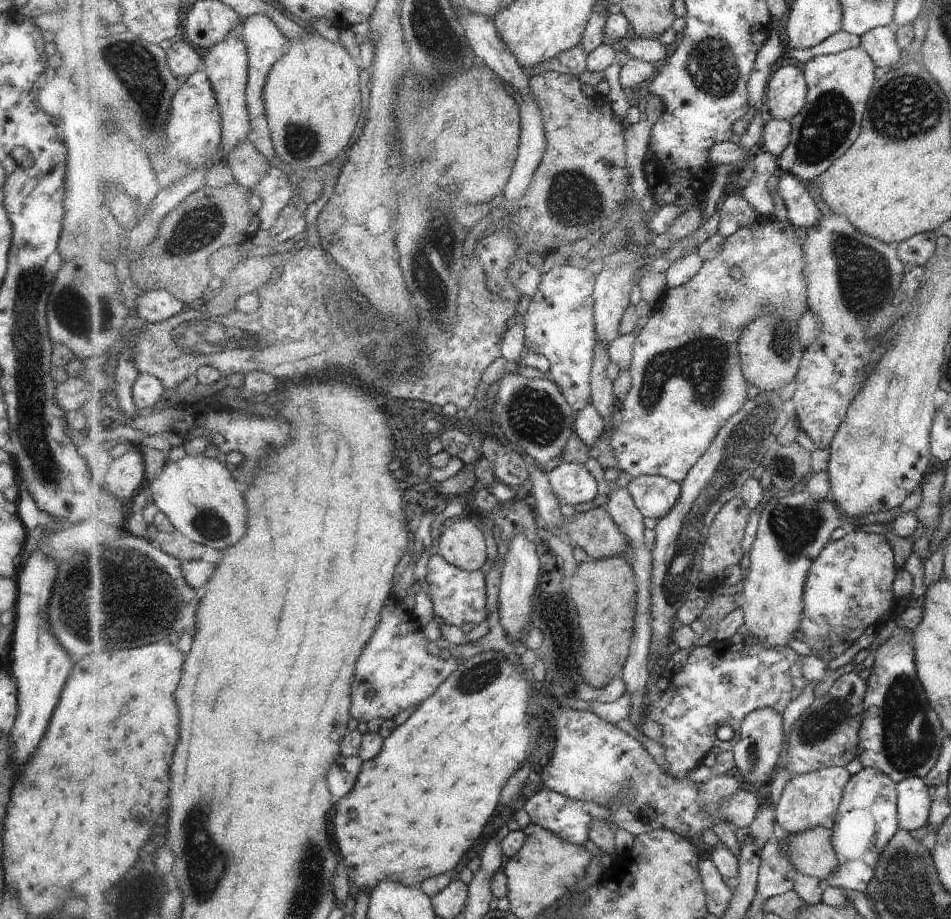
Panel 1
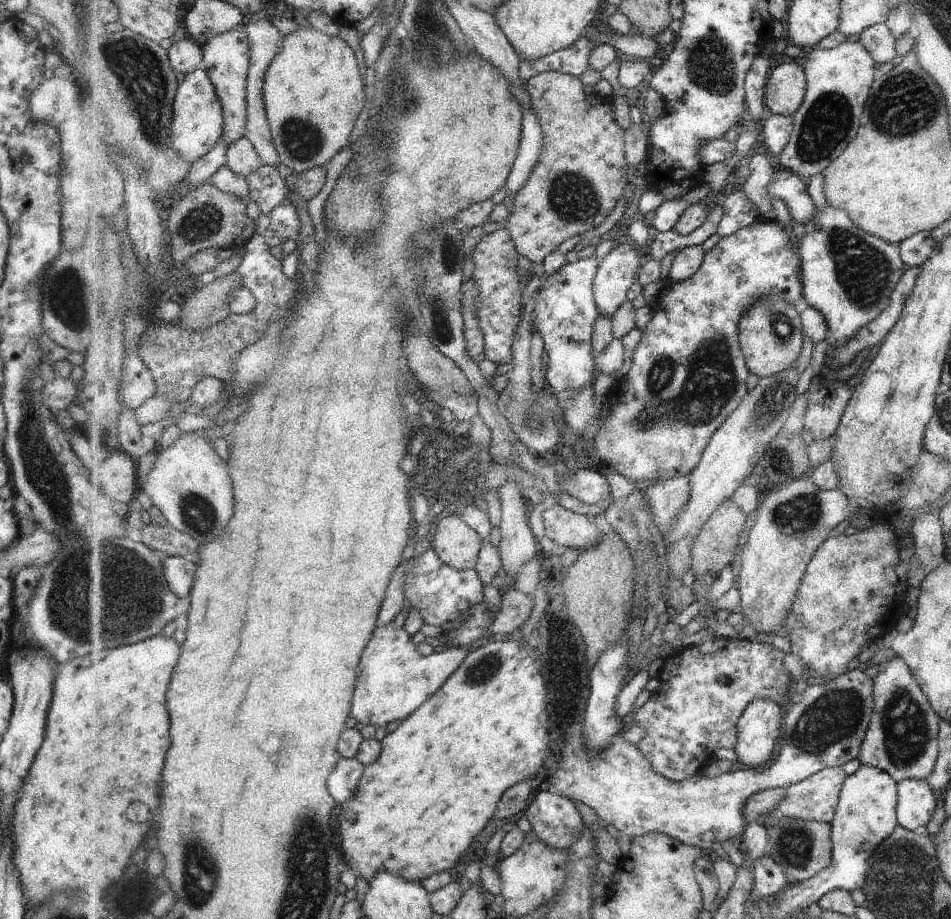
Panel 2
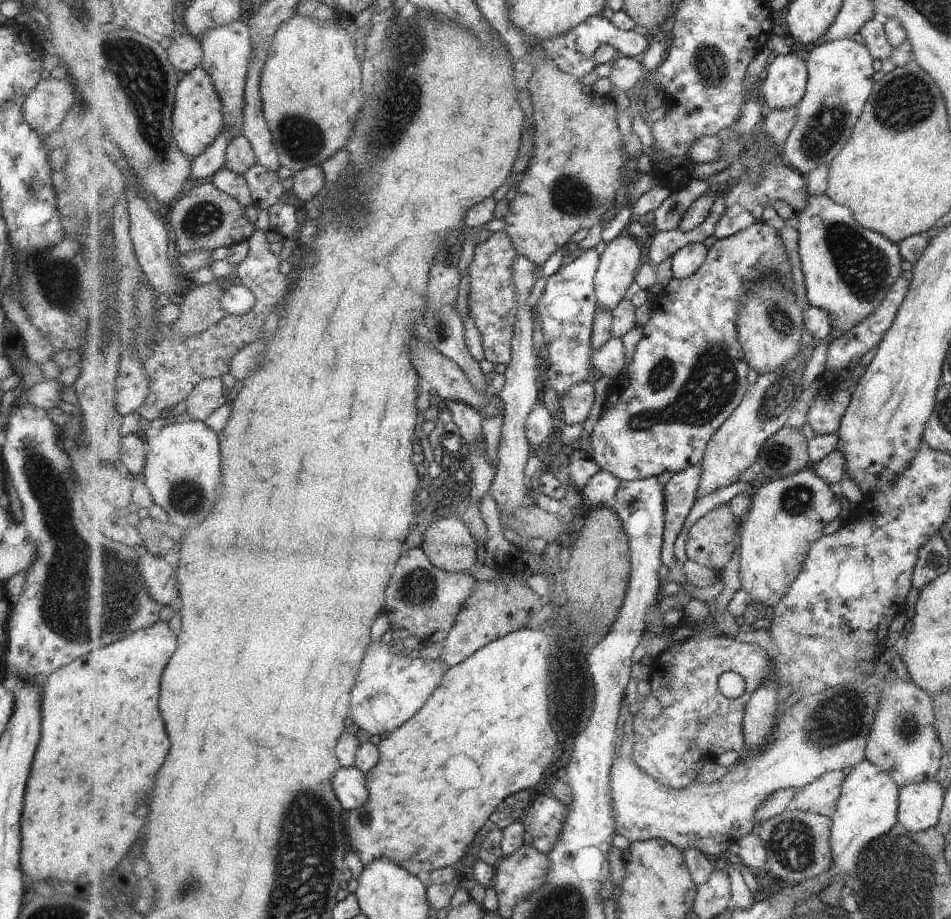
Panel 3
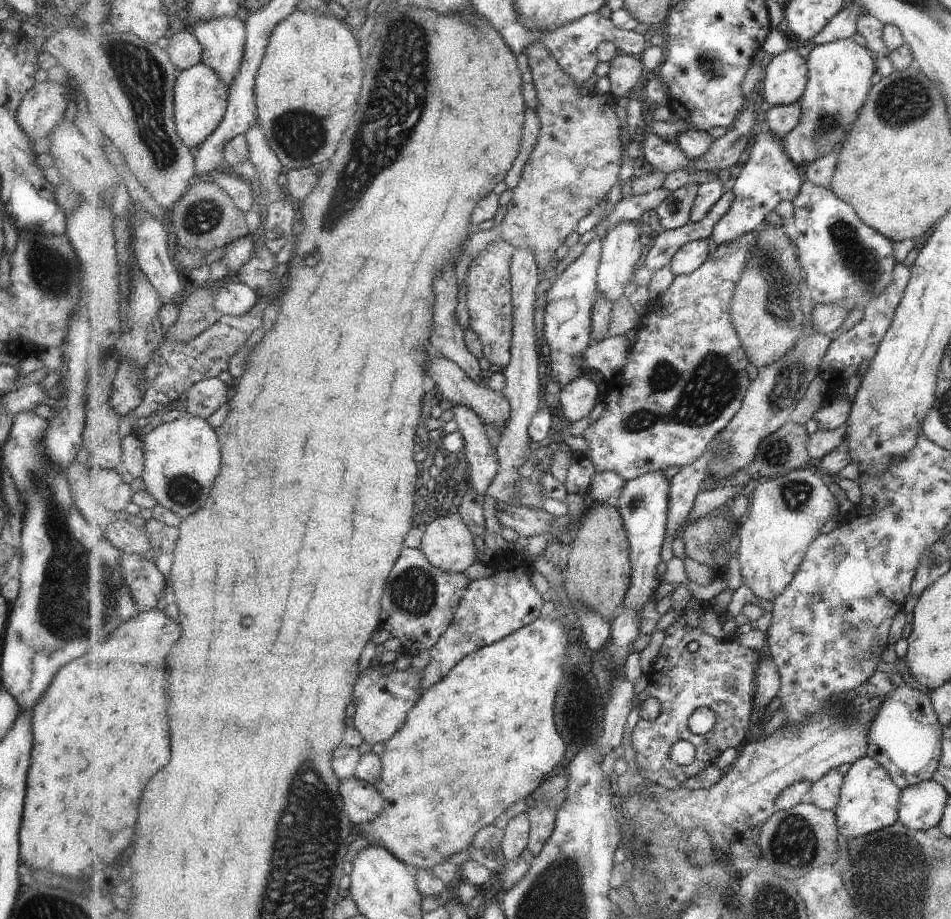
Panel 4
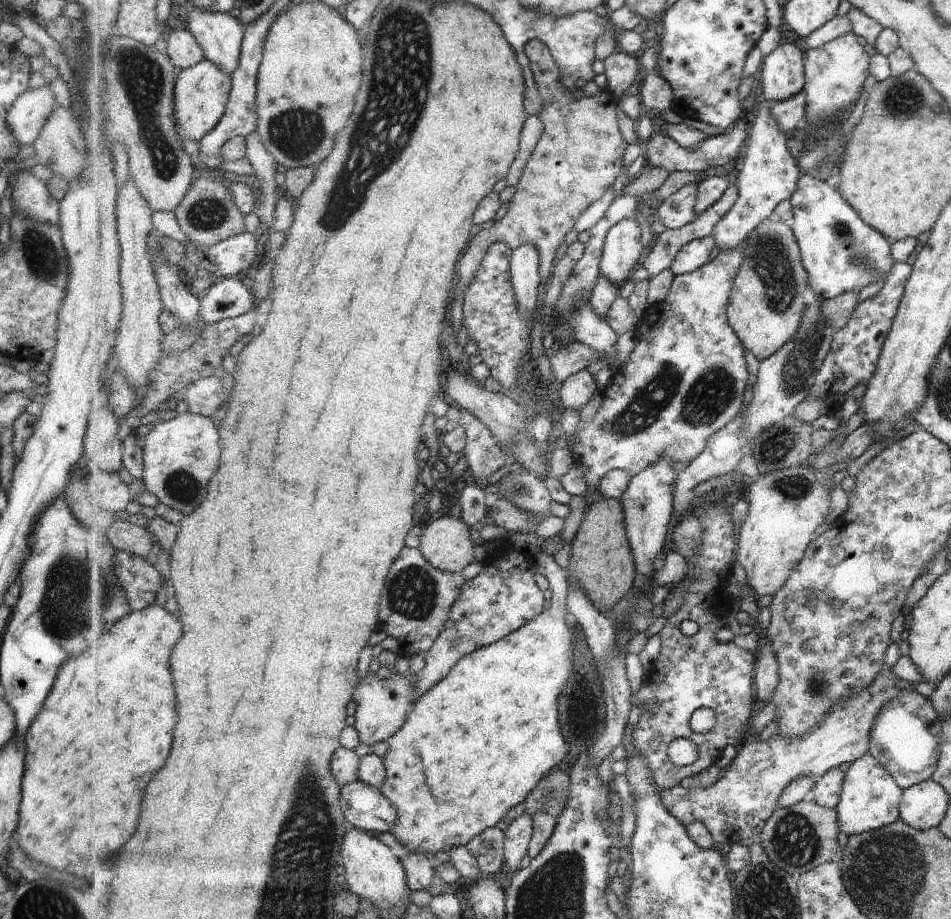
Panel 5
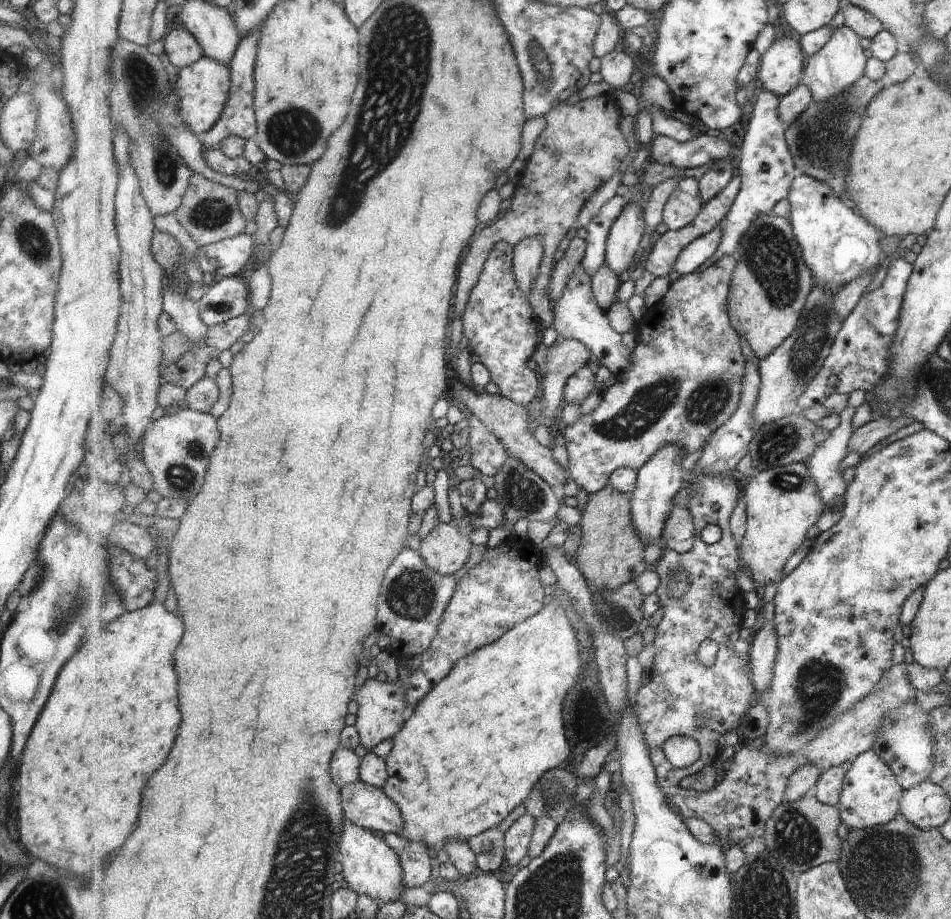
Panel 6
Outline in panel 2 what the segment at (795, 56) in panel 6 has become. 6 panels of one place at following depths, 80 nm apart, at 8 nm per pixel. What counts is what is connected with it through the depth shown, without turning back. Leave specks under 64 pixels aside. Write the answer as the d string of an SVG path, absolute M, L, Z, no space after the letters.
M797 60L775 67L766 81L764 99L773 115L793 116L804 103L808 80Z

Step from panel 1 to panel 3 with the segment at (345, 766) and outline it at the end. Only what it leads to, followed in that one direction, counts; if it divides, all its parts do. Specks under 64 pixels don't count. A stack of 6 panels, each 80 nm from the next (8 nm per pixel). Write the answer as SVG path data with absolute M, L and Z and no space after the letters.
M355 765L339 768L332 778L332 786L345 812L357 810L368 801L366 774Z

